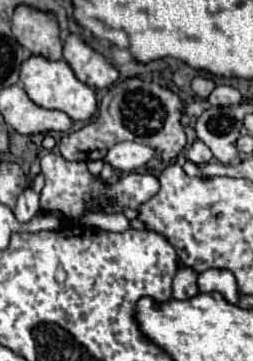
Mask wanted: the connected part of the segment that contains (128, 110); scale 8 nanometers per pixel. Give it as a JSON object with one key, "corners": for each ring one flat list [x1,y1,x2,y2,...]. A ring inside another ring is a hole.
{"corners":[[127,78,109,88,99,106,99,118,85,128,71,132,61,138,59,150,65,160,85,162,85,158,97,158,101,152,109,150,117,142,133,140,155,148,157,156,165,162,173,162,185,148,187,136,181,126,183,104,177,94,161,88,155,82,145,82,141,78]]}

